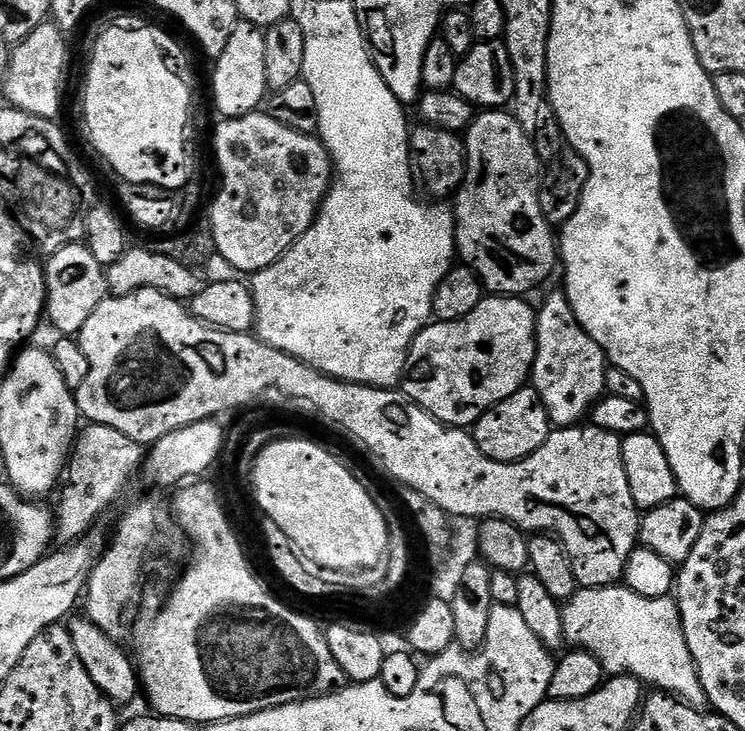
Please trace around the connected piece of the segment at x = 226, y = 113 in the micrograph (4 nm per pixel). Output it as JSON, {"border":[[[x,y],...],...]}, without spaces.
{"border":[[[238,22],[234,26],[234,34],[230,34],[230,42],[226,42],[226,50],[214,62],[216,68],[212,72],[212,96],[216,99],[216,108],[224,118],[247,116],[257,111],[265,103],[270,89],[266,82],[266,42],[265,29],[255,24]]]}

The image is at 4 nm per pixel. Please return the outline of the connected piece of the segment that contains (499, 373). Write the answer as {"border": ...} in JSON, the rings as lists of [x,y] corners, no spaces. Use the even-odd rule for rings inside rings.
{"border":[[[499,294],[485,295],[478,306],[474,306],[474,310],[470,310],[470,314],[466,314],[466,318],[458,318],[457,320],[441,320],[439,322],[429,323],[427,328],[423,328],[421,332],[414,338],[414,342],[408,348],[408,361],[404,367],[402,377],[402,391],[405,396],[409,396],[419,408],[425,408],[434,419],[440,423],[449,425],[454,428],[471,429],[479,416],[488,408],[492,408],[498,402],[502,402],[506,398],[510,398],[510,394],[514,394],[520,388],[525,387],[529,383],[532,375],[532,363],[536,357],[536,313],[535,307],[531,308],[527,304],[527,299],[518,296],[502,296]]]}

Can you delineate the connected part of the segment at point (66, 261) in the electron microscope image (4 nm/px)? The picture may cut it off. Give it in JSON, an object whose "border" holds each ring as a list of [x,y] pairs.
{"border":[[[87,243],[68,244],[62,250],[51,253],[46,260],[46,320],[65,337],[75,337],[86,326],[86,318],[98,310],[98,306],[109,295],[105,265],[94,258]]]}

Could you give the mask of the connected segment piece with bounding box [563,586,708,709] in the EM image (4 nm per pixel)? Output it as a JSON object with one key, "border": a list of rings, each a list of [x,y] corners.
{"border":[[[626,586],[580,588],[563,609],[567,643],[593,652],[609,677],[634,676],[692,708],[703,709],[708,704],[702,678],[698,678],[698,666],[682,630],[680,605],[672,596],[660,600],[642,598],[642,594],[634,594]]]}

